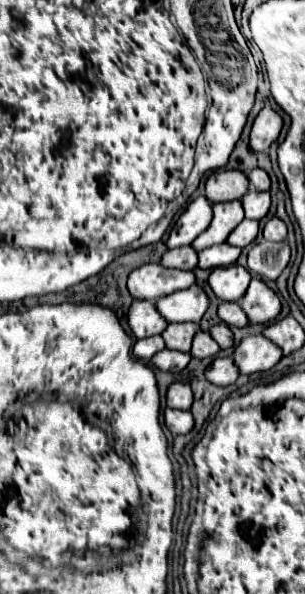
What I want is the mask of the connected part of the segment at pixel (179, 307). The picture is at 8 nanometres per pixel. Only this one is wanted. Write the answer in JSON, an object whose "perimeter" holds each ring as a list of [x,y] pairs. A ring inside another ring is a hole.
{"perimeter":[[[199,285],[165,295],[155,303],[157,311],[167,323],[199,323],[207,311],[209,299]]]}

